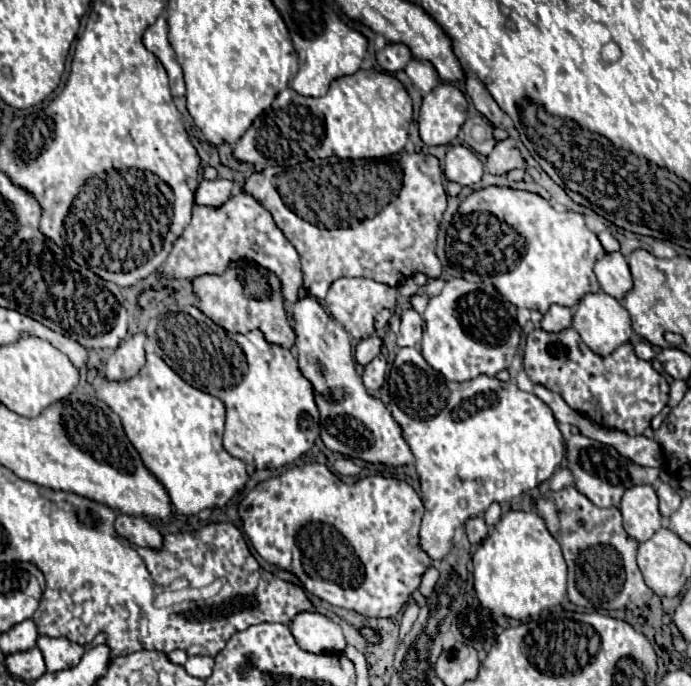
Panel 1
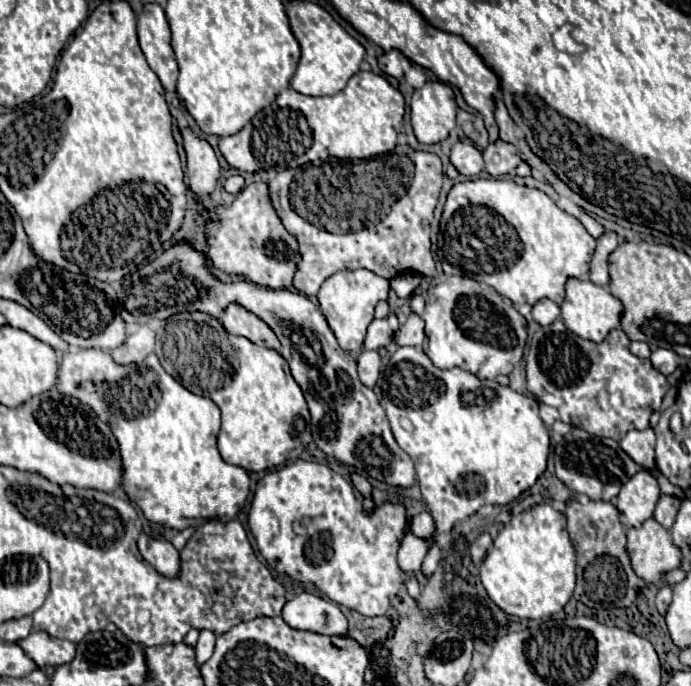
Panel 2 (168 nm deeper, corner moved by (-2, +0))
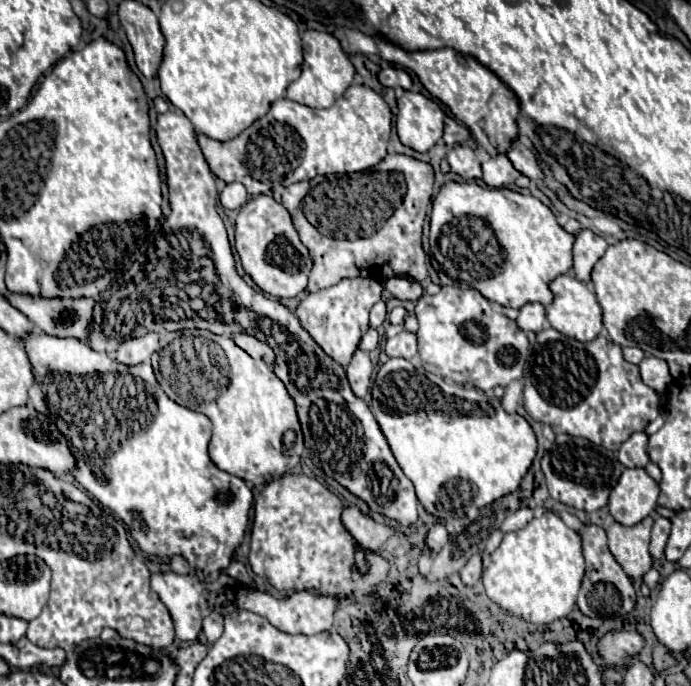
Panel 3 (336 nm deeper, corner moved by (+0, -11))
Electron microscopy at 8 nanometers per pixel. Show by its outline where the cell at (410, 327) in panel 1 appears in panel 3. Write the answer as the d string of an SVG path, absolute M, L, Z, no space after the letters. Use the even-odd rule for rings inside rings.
M403 331L403 333L395 335L393 339L387 339L385 353L389 357L403 357L403 359L415 357L417 355L417 335Z

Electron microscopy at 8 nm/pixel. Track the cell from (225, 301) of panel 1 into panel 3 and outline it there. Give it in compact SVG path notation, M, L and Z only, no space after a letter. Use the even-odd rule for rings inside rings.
M235 333L235 335L231 335L231 339L233 339L245 353L249 353L251 357L263 359L267 365L273 365L275 353L273 353L273 349L271 349L267 343L255 339L255 337L247 335L247 333Z

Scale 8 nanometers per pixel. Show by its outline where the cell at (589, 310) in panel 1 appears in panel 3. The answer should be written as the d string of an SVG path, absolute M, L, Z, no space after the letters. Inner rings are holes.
M559 275L551 281L551 291L555 295L551 307L547 309L547 319L551 327L577 341L593 341L603 331L603 311L589 285L579 283L571 275Z

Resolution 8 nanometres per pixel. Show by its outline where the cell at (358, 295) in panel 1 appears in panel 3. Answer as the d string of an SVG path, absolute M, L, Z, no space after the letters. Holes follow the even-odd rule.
M341 279L333 287L309 293L295 313L299 315L303 327L307 327L309 335L323 347L323 351L339 365L347 367L353 353L357 351L361 335L369 329L369 311L377 301L381 301L381 293L383 287L375 279Z

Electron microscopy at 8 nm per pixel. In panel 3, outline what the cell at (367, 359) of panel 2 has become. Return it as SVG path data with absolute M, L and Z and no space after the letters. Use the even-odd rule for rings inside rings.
M355 351L351 365L347 367L347 379L357 397L365 397L365 393L371 387L371 373L373 373L373 363L369 359L369 353L365 351Z

